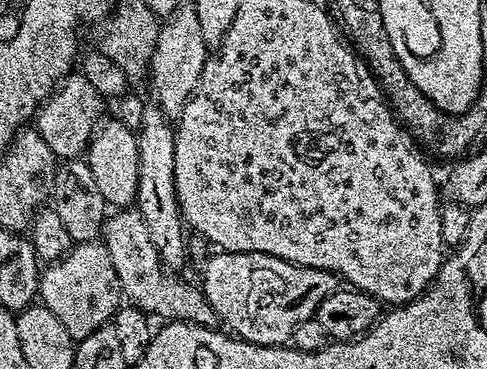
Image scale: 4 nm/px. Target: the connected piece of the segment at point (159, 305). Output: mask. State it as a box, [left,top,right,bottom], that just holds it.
[103,209,220,328]

